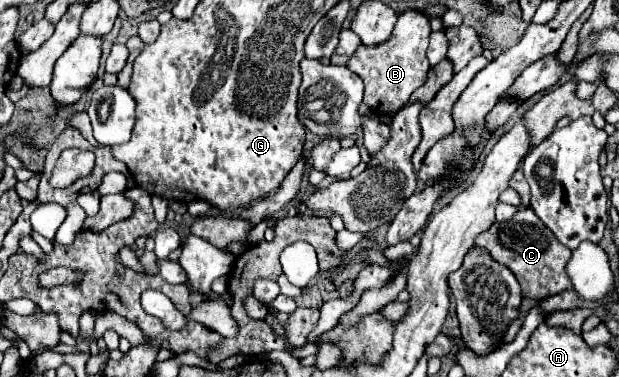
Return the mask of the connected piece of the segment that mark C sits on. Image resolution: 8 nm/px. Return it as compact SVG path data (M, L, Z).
M531 208L519 210L507 222L495 222L489 230L477 236L475 244L489 250L499 264L507 266L517 276L525 298L543 300L571 288L571 282L565 274L565 262L569 260L571 250L563 248L563 244L559 244L559 240L547 232L547 226L535 216L535 212L531 212Z

